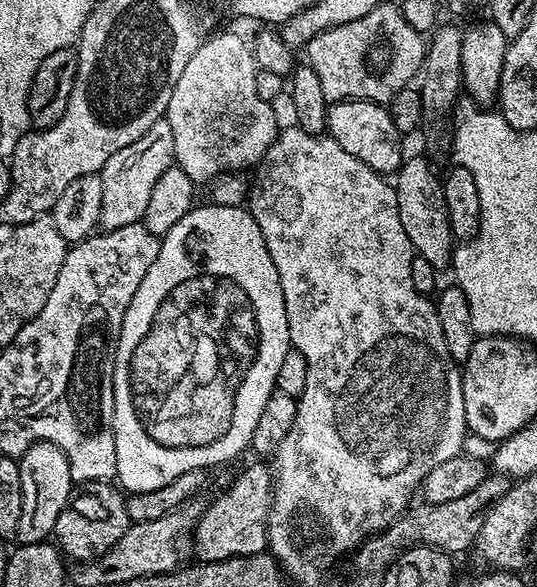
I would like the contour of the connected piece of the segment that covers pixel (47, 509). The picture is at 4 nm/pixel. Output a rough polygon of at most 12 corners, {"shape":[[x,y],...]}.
{"shape":[[49,441],[18,460],[21,545],[48,541],[74,492],[70,463]]}

